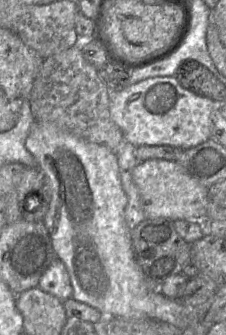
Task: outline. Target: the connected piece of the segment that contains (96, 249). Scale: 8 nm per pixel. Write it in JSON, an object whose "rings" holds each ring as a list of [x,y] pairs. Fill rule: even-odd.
{"rings":[[[34,122],[25,147],[37,161],[38,169],[51,191],[49,209],[43,222],[53,249],[68,273],[72,287],[71,298],[115,318],[147,318],[143,314],[144,297],[154,289],[150,289],[145,282],[142,270],[133,257],[132,229],[128,228],[125,221],[127,196],[122,188],[116,154],[104,145],[88,142],[55,125],[38,122]]]}

